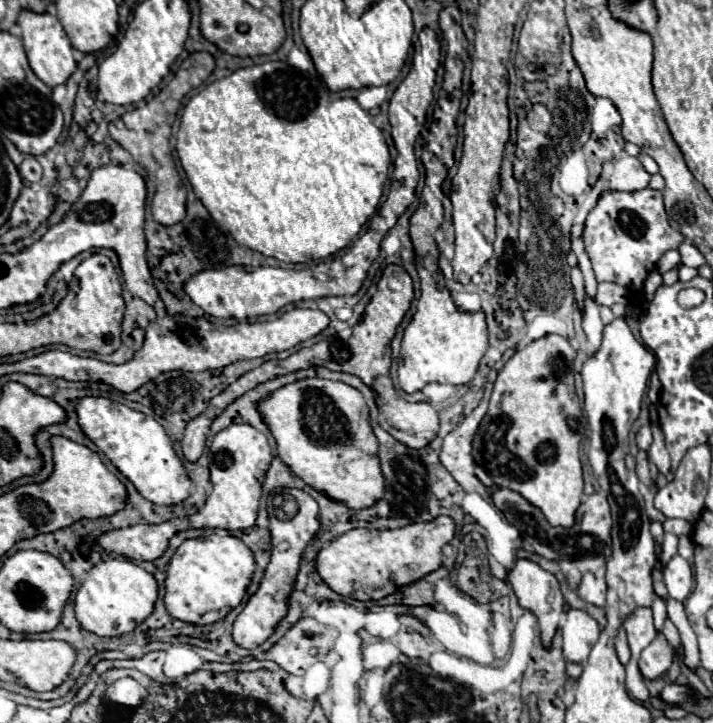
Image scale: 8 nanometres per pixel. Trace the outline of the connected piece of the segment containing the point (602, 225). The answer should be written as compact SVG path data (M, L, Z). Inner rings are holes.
M653 188L635 192L603 192L597 206L589 212L583 228L585 252L591 258L597 282L621 284L635 296L643 292L643 284L655 270L661 254L677 250L683 240L683 234L673 230L667 222L663 194Z

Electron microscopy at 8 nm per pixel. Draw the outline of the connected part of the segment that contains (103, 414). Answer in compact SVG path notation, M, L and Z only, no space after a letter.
M95 396L83 398L79 402L77 416L83 432L99 446L113 466L135 484L143 498L159 506L169 506L179 504L189 496L193 484L187 476L187 470L175 454L165 428L155 418L131 410L121 402Z

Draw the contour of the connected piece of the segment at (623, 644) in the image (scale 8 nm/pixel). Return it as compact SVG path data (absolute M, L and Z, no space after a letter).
M621 628L621 634L617 634L615 648L617 648L619 662L621 662L621 664L627 664L629 658L631 658L631 652L629 652L629 644L627 644L627 636L625 636L625 630L623 630L623 628Z

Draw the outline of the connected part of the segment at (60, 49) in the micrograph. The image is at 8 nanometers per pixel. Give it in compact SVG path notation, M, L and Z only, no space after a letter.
M23 10L19 14L19 26L23 30L25 52L27 52L27 58L29 58L29 64L31 64L31 70L35 72L35 76L41 78L51 88L65 84L67 78L77 70L77 62L73 58L73 48L71 48L71 42L67 38L61 22L47 12L35 14L35 12Z

